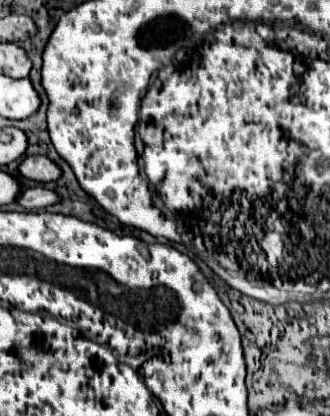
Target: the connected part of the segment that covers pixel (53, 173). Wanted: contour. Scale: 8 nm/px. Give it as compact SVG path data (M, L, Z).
M42 155L24 157L22 163L18 165L18 171L22 177L30 181L38 181L38 183L56 181L60 177L60 169L48 157L42 157Z

